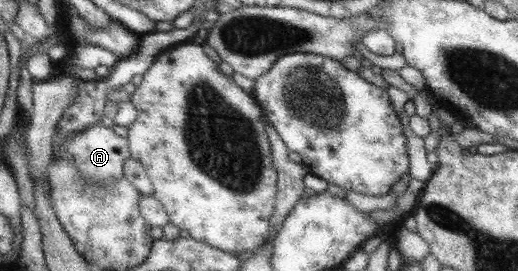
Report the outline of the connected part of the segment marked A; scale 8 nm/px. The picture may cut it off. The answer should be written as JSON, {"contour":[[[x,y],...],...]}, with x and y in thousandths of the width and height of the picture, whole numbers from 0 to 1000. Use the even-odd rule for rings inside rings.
{"contour":[[[183,454],[160,483],[147,483],[141,498],[112,498],[108,491],[102,557],[141,590],[147,620],[154,624],[164,679],[201,679],[207,657],[237,649],[237,601],[251,583],[247,513],[226,498],[218,472]]]}

